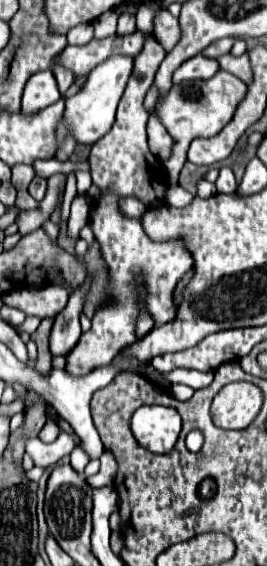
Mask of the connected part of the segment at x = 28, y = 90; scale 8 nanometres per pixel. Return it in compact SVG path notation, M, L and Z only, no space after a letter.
M52 70L38 72L30 76L22 94L22 114L36 114L42 108L60 100L60 92L56 86L56 78Z

